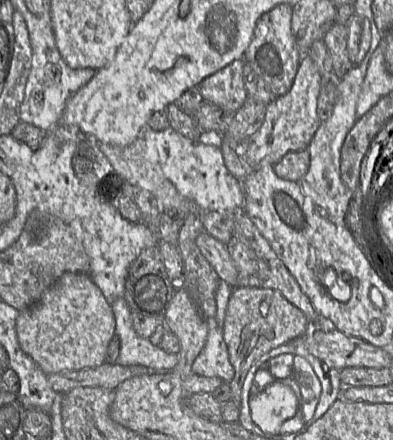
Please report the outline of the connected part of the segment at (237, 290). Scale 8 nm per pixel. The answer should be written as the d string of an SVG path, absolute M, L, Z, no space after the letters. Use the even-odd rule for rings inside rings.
M234 287L223 324L223 337L235 375L229 382L231 400L241 407L242 388L251 366L264 354L305 335L312 325L305 314L279 291L258 287Z

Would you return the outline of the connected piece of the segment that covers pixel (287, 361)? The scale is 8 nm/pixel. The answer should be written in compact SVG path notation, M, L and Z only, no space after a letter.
M284 354L271 358L268 369L275 379L294 378L300 389L300 410L304 421L310 420L319 402L321 383L309 362L301 356L293 358L291 354Z

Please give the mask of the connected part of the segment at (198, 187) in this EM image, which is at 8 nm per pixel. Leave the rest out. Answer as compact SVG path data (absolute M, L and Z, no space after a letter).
M147 125L142 136L146 148L156 153L165 176L186 200L191 200L201 211L244 210L243 184L226 167L221 147L192 141L170 126L155 131Z

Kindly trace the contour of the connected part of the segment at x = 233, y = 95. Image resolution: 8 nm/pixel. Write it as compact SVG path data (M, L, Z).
M237 59L205 78L198 88L205 102L236 112L248 98L243 79L244 59Z

